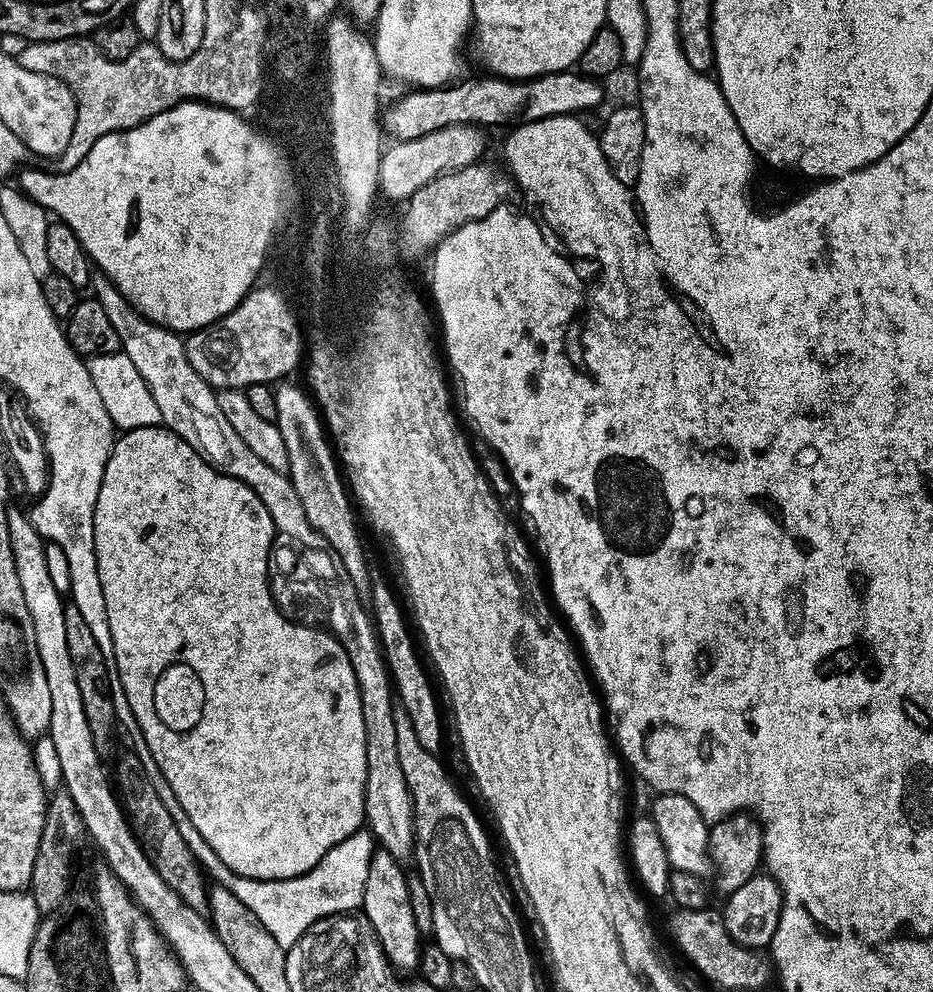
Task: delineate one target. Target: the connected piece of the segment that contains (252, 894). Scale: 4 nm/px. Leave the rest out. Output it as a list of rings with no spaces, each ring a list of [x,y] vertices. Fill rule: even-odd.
[[[361,830],[338,842],[306,874],[289,880],[251,880],[226,870],[223,887],[231,888],[232,893],[240,897],[243,904],[256,915],[263,928],[278,941],[285,950],[297,944],[306,934],[306,930],[314,921],[323,916],[352,914],[363,905],[366,890],[366,874],[370,870],[370,862],[374,851],[374,837],[371,831]]]

